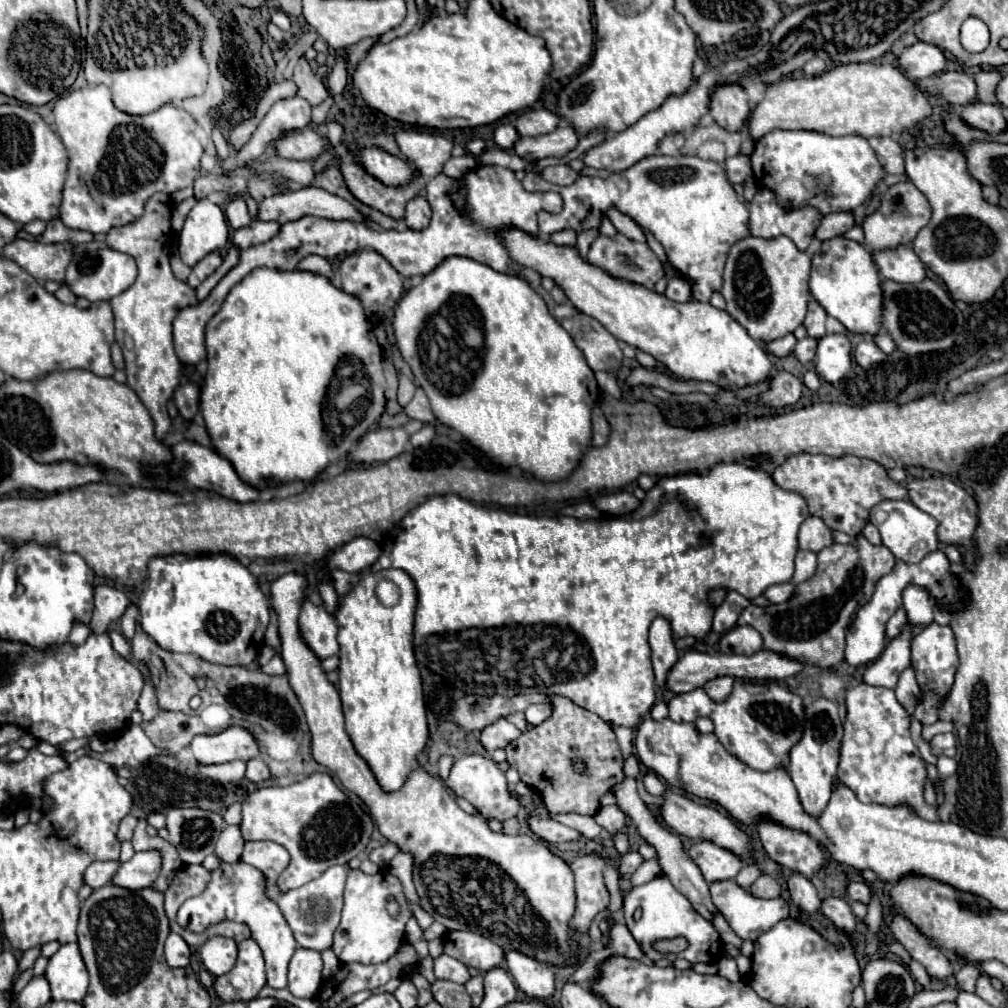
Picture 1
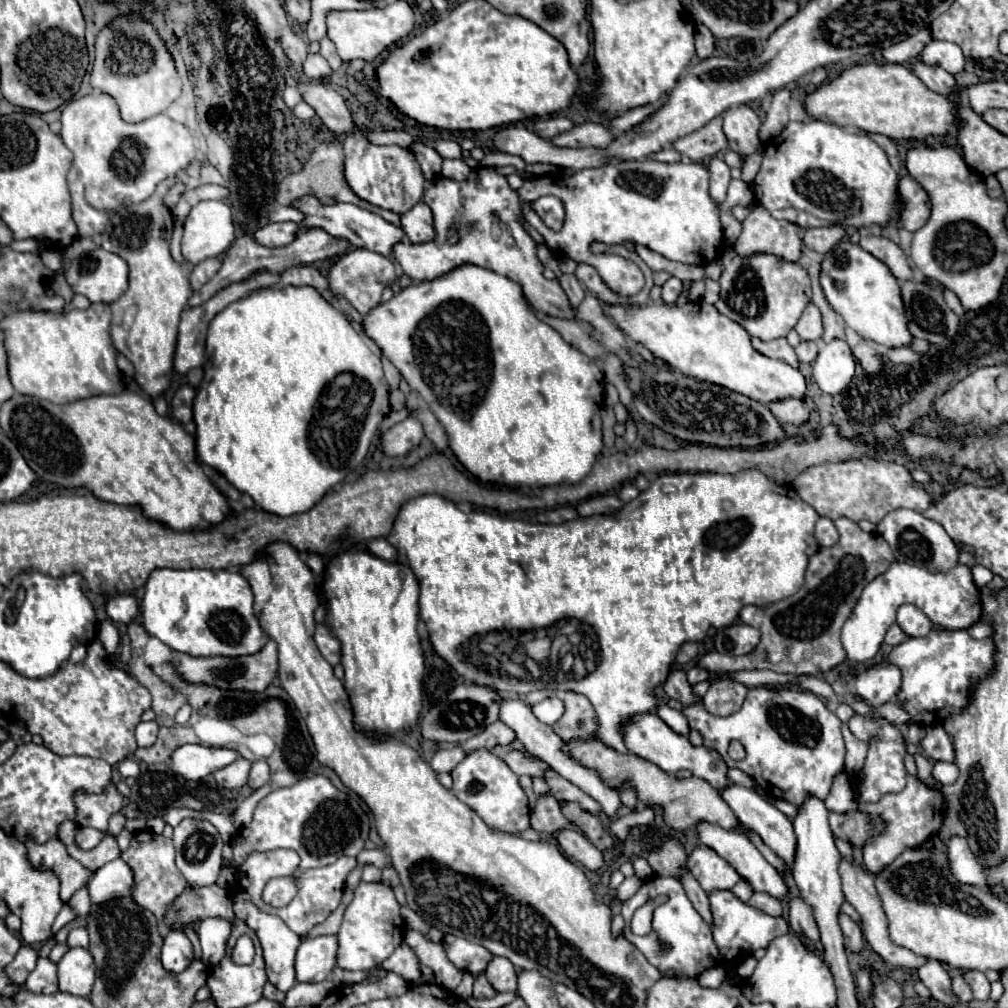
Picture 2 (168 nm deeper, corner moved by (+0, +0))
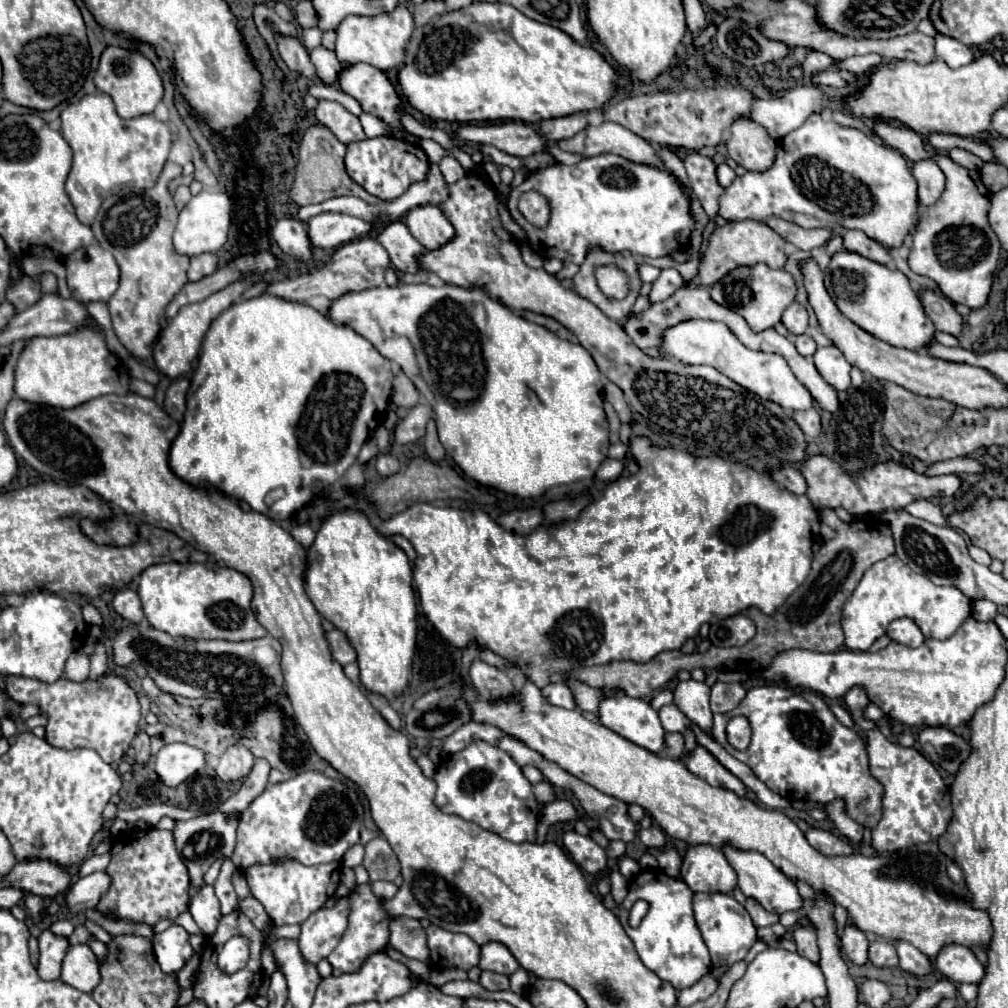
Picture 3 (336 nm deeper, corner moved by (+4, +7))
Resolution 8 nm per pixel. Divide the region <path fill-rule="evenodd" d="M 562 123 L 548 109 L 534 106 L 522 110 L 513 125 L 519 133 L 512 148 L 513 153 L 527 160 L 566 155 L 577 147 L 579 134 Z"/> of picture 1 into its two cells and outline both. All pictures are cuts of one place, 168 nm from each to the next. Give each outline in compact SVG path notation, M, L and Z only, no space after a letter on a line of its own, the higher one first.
M538 106L519 112L514 121L515 131L519 136L536 136L554 131L563 121L555 113Z
M566 124L559 125L550 133L536 136L519 136L512 148L518 157L527 160L561 157L577 147L579 134Z

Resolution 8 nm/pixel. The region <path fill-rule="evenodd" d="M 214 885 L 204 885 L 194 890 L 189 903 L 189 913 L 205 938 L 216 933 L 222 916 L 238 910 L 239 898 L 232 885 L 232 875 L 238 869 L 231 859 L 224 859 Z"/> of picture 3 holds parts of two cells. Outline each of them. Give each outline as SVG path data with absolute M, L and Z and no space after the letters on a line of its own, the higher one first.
M224 859L224 862L220 867L220 872L218 873L217 880L213 887L215 896L220 903L220 913L222 916L225 916L239 908L239 898L231 882L232 875L235 874L238 869L234 866L234 862L232 862L231 859Z
M204 885L192 892L189 903L189 913L206 939L214 936L222 918L220 903L214 892L213 885Z

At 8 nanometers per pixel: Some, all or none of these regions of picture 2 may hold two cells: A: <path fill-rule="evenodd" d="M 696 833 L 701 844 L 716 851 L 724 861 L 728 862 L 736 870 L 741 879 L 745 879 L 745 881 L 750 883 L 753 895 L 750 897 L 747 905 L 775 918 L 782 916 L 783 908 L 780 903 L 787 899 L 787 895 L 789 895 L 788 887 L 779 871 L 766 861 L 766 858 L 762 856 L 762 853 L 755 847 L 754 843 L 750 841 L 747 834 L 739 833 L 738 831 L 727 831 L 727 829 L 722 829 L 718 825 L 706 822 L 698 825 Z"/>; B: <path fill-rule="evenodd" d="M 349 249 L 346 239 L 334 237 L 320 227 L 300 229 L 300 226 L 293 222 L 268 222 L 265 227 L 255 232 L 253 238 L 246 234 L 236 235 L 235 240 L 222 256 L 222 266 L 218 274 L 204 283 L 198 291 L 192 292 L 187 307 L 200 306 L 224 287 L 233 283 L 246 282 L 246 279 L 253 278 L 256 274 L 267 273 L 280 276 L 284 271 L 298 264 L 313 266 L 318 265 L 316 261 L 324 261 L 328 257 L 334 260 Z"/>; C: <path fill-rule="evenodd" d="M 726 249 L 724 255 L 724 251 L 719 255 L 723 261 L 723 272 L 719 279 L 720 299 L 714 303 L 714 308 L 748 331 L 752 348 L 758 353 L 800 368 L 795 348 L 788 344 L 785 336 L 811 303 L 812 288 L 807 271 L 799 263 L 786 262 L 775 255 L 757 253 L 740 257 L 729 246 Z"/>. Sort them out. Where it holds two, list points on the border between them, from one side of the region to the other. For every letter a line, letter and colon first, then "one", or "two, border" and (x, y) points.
A: two, border (753, 892), (770, 894), (781, 901)
B: two, border (300, 229), (288, 244), (279, 247), (264, 246), (252, 238)
C: two, border (784, 337), (777, 336), (769, 340), (761, 340), (756, 337), (751, 338)

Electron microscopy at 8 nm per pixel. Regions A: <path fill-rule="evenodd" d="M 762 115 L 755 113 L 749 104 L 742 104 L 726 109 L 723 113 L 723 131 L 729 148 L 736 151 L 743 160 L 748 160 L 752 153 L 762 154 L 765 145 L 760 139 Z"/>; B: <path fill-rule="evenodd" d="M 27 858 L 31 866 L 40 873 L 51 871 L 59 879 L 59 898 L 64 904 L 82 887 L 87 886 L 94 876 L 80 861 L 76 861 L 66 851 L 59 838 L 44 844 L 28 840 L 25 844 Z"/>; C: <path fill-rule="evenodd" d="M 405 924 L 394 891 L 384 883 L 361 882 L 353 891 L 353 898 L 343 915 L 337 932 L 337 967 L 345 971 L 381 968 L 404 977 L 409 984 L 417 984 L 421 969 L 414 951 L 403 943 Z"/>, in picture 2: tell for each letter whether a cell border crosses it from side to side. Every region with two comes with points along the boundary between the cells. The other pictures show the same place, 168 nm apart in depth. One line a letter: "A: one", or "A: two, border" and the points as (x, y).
A: one
B: one
C: two, border (402, 941), (388, 956), (375, 967)

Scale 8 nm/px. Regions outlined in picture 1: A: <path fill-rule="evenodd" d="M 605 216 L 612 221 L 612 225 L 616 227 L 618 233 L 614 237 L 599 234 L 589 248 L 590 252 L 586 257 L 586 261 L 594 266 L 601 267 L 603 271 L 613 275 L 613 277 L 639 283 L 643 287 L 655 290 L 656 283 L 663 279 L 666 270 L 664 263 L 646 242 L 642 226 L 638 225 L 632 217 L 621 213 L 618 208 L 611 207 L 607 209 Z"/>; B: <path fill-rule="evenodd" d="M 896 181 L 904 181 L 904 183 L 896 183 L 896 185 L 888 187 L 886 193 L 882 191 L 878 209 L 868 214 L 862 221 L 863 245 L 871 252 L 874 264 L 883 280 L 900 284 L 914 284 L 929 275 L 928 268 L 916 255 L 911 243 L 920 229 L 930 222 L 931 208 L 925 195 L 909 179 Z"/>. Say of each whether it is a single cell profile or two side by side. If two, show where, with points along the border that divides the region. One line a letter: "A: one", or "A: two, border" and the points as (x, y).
A: two, border (618, 232), (622, 232), (634, 240), (645, 242)
B: two, border (910, 246), (901, 245), (896, 248), (878, 250), (872, 254)

